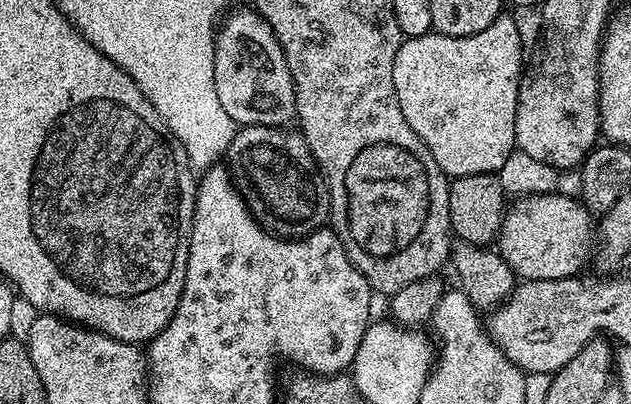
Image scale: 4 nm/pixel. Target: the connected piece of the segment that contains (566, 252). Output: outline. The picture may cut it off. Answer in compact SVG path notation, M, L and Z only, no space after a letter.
M556 190L535 195L520 195L518 198L512 199L509 207L504 211L497 237L499 255L505 258L505 262L515 271L515 275L520 281L560 280L570 276L579 276L582 268L587 264L587 259L590 256L592 259L596 244L597 224L592 213L588 212L587 207L576 197L563 196Z

